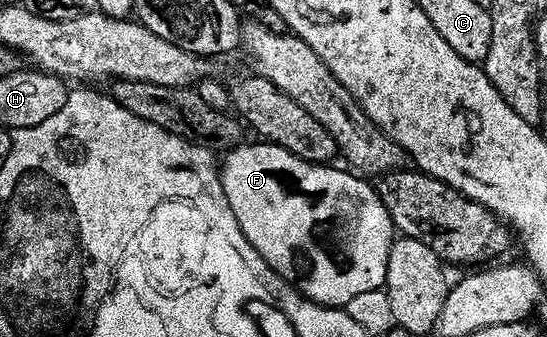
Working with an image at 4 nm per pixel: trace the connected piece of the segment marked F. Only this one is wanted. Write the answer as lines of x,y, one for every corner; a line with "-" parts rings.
246,142
244,145
234,147
224,156
223,166
221,167
221,180
223,181
223,189
227,193
227,201
231,201
235,221
239,221
239,229
243,229
243,237
247,237
247,241
255,249
255,252
263,257
263,261
269,263
269,267
277,276
293,284
306,299
310,299
312,303
317,303
320,307
345,309
348,308
349,303
355,297
359,297
363,293
382,290
387,281
387,265
389,264
389,254
395,242
395,228
391,217
387,213
387,205
381,200
380,190
374,184
372,187
369,184
372,182
368,178
362,177
352,170
344,169
345,171
340,171
337,165
308,163
299,157
295,157
287,149
277,146
276,143
256,142
249,144

